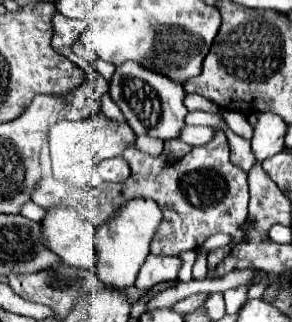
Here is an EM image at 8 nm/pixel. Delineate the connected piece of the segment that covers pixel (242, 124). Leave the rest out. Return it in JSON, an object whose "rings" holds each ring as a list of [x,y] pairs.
{"rings":[[[220,108],[220,114],[224,116],[224,120],[228,122],[228,126],[230,126],[238,136],[242,136],[242,138],[246,138],[246,140],[250,140],[250,138],[252,138],[252,126],[248,124],[246,116],[240,116],[238,112],[222,110],[222,108]]]}

